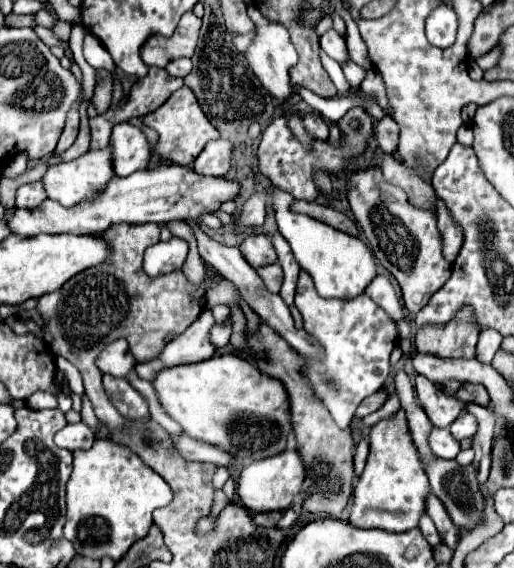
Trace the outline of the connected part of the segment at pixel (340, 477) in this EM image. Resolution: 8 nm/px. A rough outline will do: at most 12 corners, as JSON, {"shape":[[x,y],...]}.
{"shape":[[270,327],[248,331],[288,393],[310,479],[304,507],[340,517],[352,493],[352,431],[340,431]]}

